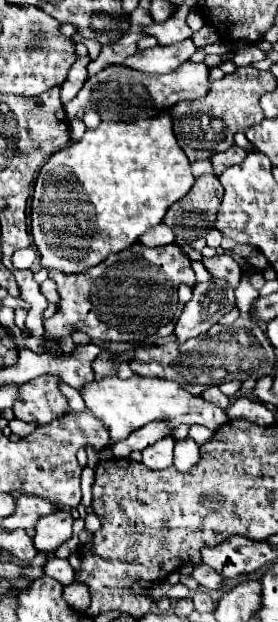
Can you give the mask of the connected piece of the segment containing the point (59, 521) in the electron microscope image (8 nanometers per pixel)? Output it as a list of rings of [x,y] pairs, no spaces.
[[[56,511],[50,517],[42,517],[36,527],[34,547],[38,551],[56,551],[66,539],[72,537],[72,523],[74,517],[70,511]]]

